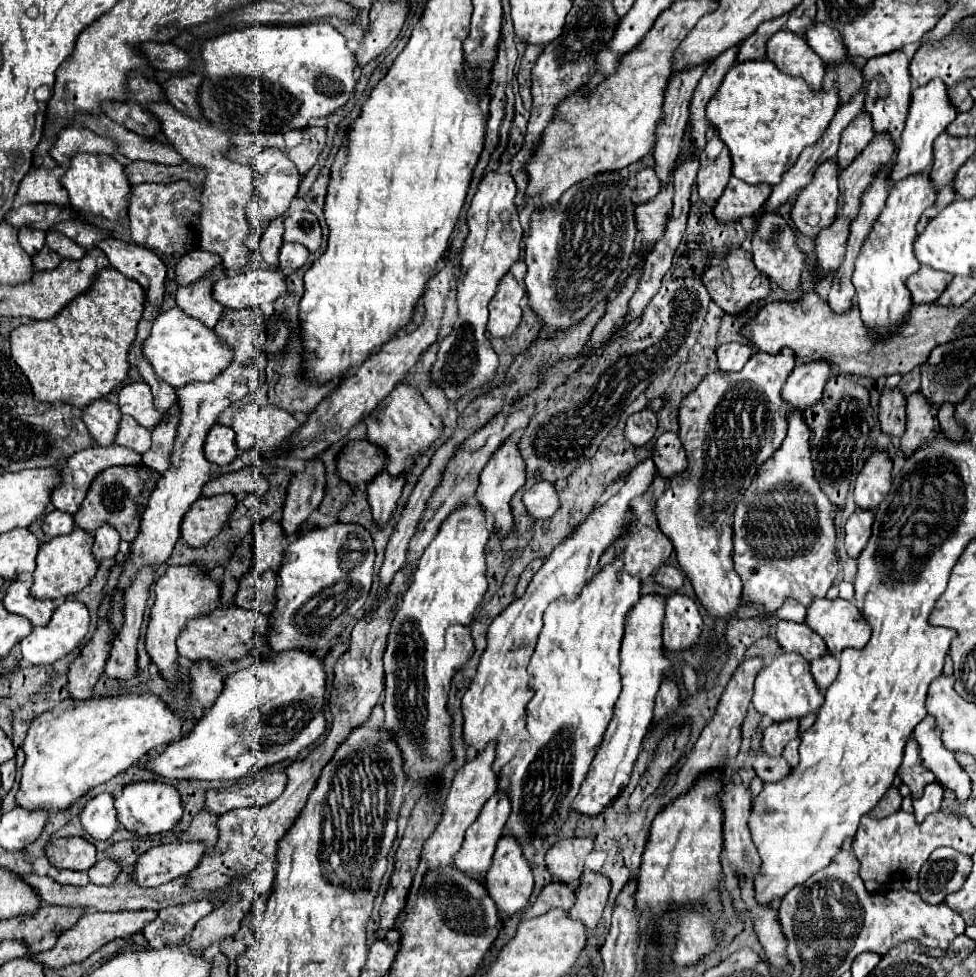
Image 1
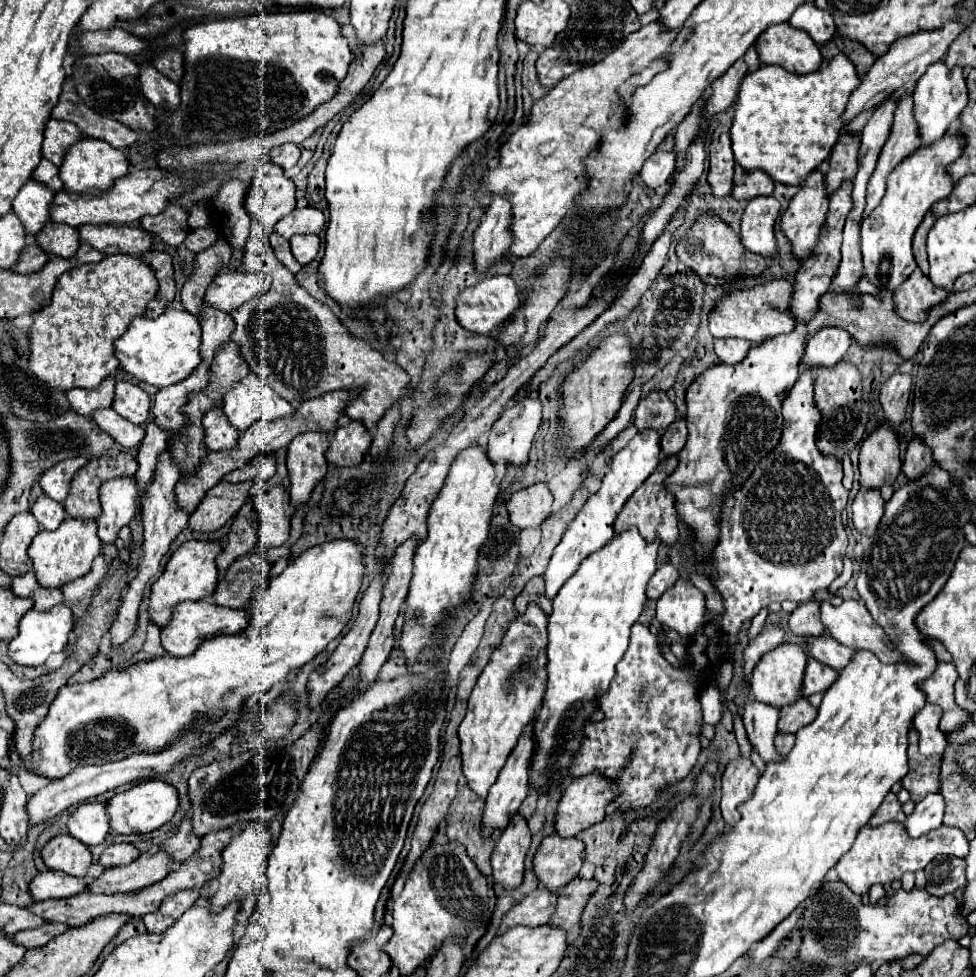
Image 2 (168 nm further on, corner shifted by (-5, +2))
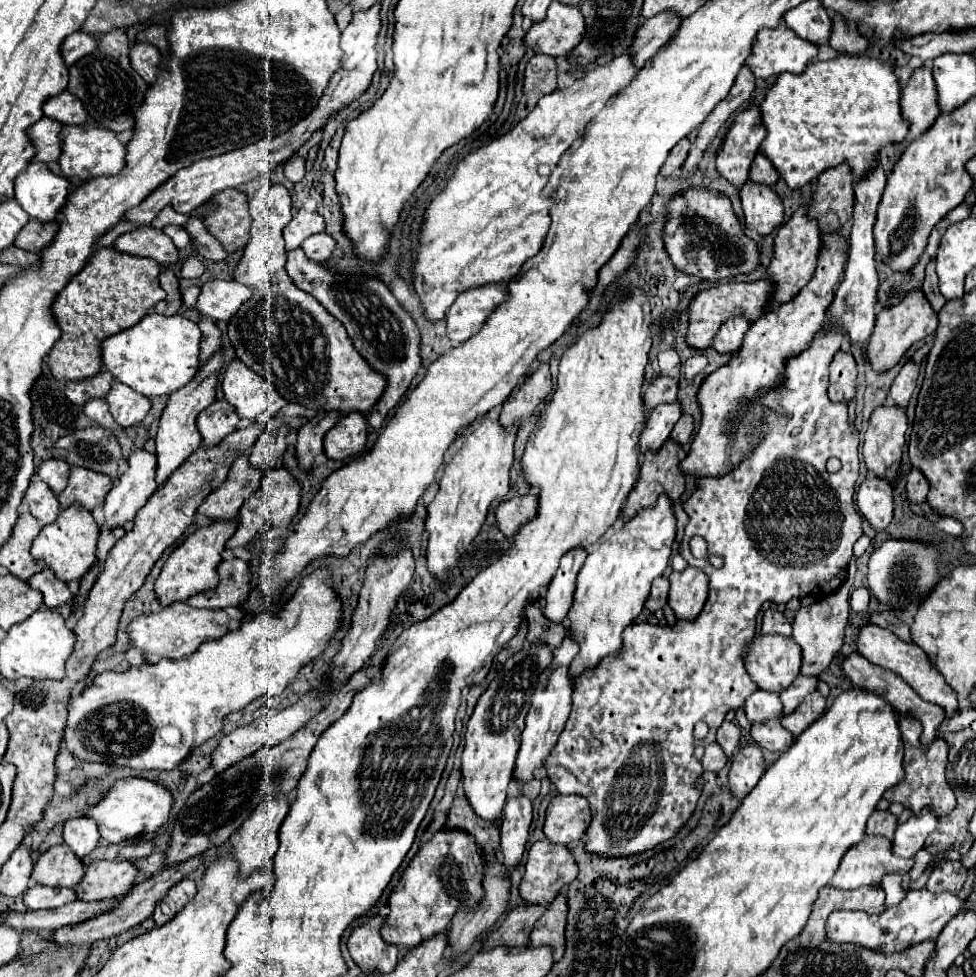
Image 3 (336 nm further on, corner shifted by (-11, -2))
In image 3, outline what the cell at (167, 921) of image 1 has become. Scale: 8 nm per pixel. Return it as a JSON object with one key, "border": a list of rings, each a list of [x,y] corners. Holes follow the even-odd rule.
{"border":[[[185,877],[185,881],[179,881],[175,883],[167,895],[159,901],[159,905],[155,905],[155,913],[153,913],[153,919],[157,925],[165,925],[167,921],[171,921],[183,907],[187,901],[191,901],[191,897],[195,895],[197,887],[191,879]]]}

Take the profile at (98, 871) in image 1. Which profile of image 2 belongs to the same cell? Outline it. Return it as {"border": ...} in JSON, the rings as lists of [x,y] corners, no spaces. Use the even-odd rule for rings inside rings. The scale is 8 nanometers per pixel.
{"border":[[[115,843],[111,847],[107,847],[103,851],[103,855],[99,857],[99,863],[109,869],[113,865],[129,865],[129,861],[133,861],[135,857],[139,857],[139,851],[129,845],[129,843]]]}

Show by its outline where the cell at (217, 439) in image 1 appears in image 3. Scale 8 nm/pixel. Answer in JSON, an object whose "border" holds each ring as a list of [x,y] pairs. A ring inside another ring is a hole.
{"border":[[[219,399],[199,413],[197,429],[203,437],[203,443],[207,447],[213,447],[219,445],[229,433],[233,433],[237,429],[237,423],[239,415],[235,413],[235,409],[231,409],[225,399]]]}

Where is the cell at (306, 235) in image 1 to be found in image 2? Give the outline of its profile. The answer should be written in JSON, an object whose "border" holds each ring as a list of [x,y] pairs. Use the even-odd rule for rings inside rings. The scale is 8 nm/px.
{"border":[[[297,207],[293,213],[285,215],[277,225],[275,231],[285,239],[291,239],[297,233],[313,233],[319,235],[325,225],[325,217],[315,207]]]}

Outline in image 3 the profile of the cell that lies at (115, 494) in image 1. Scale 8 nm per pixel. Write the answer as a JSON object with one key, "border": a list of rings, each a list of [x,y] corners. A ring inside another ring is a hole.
{"border":[[[71,467],[67,487],[63,489],[63,493],[57,495],[57,501],[61,507],[67,507],[77,501],[85,509],[93,509],[95,505],[103,503],[111,487],[113,483],[107,475],[87,471],[85,467]]]}

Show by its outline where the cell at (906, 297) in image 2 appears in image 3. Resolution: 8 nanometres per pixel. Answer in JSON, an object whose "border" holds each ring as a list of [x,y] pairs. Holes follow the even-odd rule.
{"border":[[[917,291],[909,293],[899,305],[879,311],[873,335],[869,337],[869,343],[867,343],[867,361],[871,363],[871,367],[877,373],[883,373],[883,371],[895,367],[901,361],[901,357],[905,355],[905,351],[915,341],[921,341],[921,339],[933,335],[937,325],[939,325],[939,317],[931,309],[931,305],[927,305],[927,299],[923,297],[923,293],[917,293]]]}

